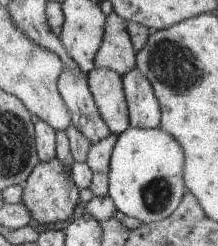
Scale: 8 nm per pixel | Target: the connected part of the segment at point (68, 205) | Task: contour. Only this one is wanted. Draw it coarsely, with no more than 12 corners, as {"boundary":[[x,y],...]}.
{"boundary":[[53,157],[25,181],[21,202],[44,229],[80,203],[72,167]]}

